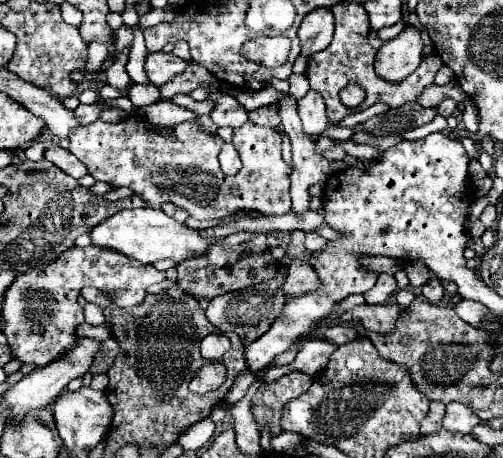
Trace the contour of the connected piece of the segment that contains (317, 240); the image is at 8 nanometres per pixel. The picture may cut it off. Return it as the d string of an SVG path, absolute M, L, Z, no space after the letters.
M308 232L308 236L306 236L306 248L310 248L310 250L324 250L326 244L328 244L326 238L322 238L316 232Z

